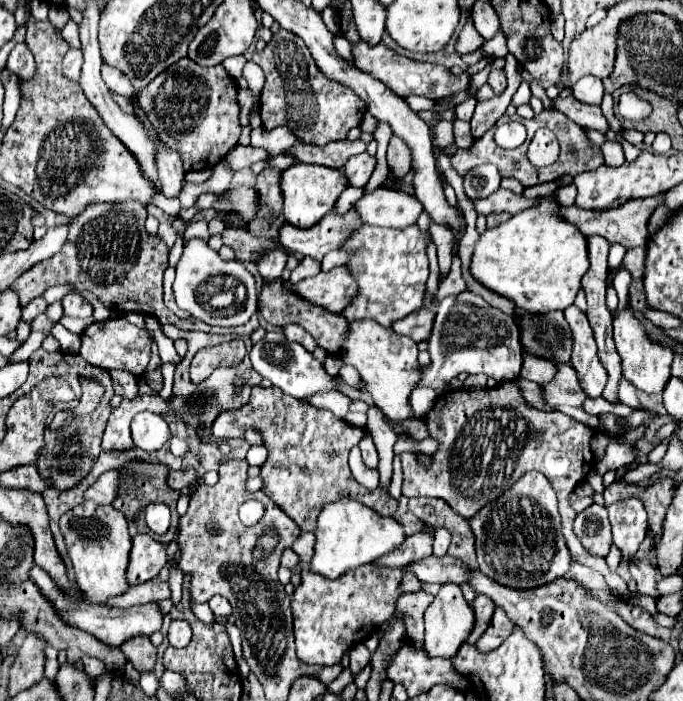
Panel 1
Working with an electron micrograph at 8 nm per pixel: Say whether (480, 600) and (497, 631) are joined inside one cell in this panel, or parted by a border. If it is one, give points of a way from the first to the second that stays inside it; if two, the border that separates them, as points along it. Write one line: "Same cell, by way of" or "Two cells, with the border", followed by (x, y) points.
Two cells, with the border (474, 644), (487, 630), (496, 607)

